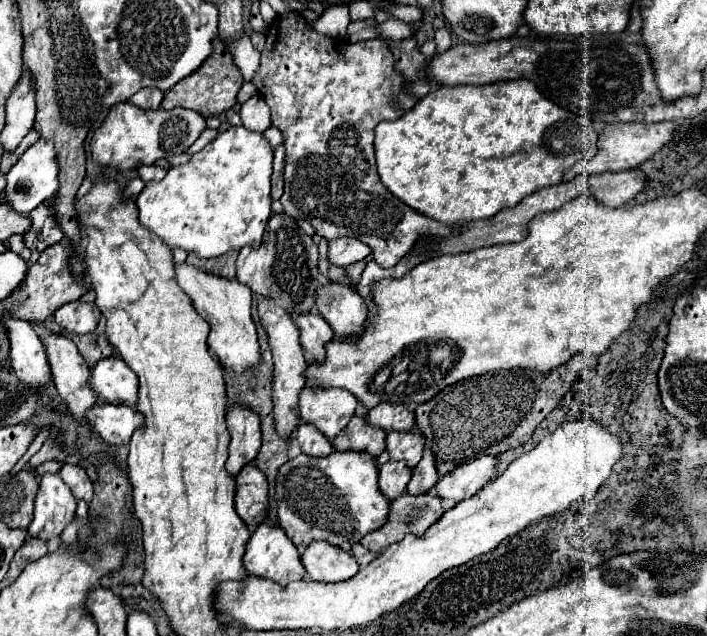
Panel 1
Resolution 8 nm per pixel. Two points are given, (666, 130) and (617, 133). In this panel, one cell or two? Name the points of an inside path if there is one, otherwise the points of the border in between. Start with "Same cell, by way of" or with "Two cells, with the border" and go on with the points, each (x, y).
Same cell, by way of (658, 138), (623, 139)

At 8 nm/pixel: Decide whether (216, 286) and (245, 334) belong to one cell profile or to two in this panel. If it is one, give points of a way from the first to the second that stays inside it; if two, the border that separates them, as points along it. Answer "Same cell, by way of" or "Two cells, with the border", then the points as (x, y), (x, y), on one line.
Same cell, by way of (231, 323)

